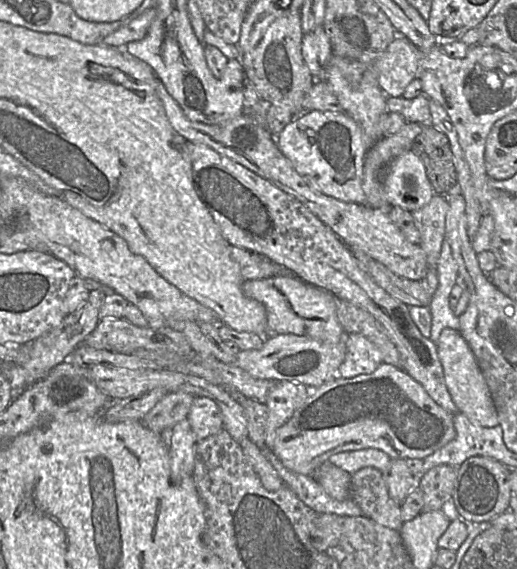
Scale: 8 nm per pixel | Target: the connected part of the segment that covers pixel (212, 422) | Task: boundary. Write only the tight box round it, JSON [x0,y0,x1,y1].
[187,396,223,442]

